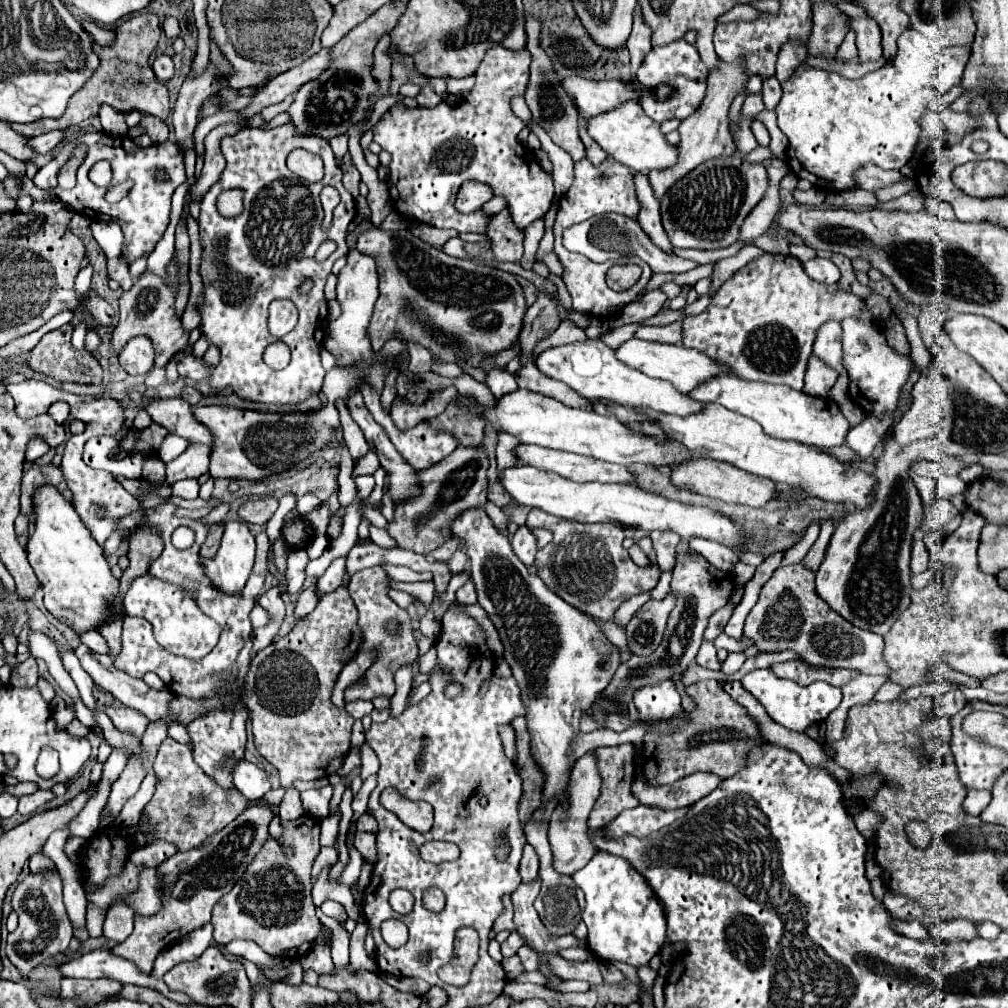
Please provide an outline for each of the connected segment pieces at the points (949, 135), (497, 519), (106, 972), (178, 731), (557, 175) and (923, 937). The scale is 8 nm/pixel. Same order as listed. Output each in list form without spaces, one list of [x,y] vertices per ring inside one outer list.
[[[947,105],[943,111],[941,111],[941,119],[945,123],[945,143],[957,143],[967,131],[971,131],[975,127],[975,123],[969,119],[969,115],[965,113],[955,113],[951,109],[951,105]]]
[[[487,501],[483,509],[485,509],[485,513],[489,515],[489,519],[493,521],[493,525],[499,527],[499,529],[505,533],[505,529],[507,529],[507,519],[505,519],[505,515],[501,513],[501,509],[499,509],[493,501]]]
[[[97,949],[91,953],[83,953],[77,959],[59,963],[57,969],[63,977],[85,977],[85,979],[97,979],[97,977],[111,977],[121,983],[133,983],[141,987],[151,987],[167,995],[169,999],[177,1003],[191,1003],[191,999],[183,993],[173,993],[165,987],[161,979],[153,979],[151,975],[143,975],[131,961],[111,955],[107,949]]]
[[[169,721],[169,737],[173,737],[179,743],[189,743],[189,735],[187,735],[185,727],[175,721]]]
[[[533,123],[535,129],[535,135],[539,137],[541,141],[541,149],[549,155],[549,161],[553,163],[553,181],[555,181],[555,193],[557,195],[563,195],[571,183],[573,183],[573,163],[571,163],[571,157],[567,153],[563,153],[549,137],[547,133],[537,125]]]
[[[893,919],[893,927],[895,927],[897,933],[907,935],[907,937],[913,937],[913,939],[917,939],[917,941],[927,941],[927,939],[931,939],[929,931],[927,931],[925,927],[921,927],[921,923],[919,923],[917,919],[907,921],[907,923],[905,923],[905,921],[899,921],[899,919]]]

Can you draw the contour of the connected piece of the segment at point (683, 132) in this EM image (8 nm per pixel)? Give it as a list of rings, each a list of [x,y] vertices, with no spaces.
[[[719,59],[719,65],[713,71],[709,71],[707,97],[703,99],[697,113],[687,117],[679,125],[679,135],[681,135],[681,141],[677,145],[679,161],[673,167],[667,167],[665,171],[649,171],[649,183],[651,183],[657,199],[661,199],[661,195],[665,195],[665,191],[675,181],[685,177],[697,165],[701,165],[709,159],[715,159],[715,157],[735,153],[735,145],[733,145],[733,139],[729,133],[729,107],[737,95],[747,95],[747,81],[749,81],[749,75],[745,75],[745,67],[741,67],[741,63],[721,63],[721,59]]]

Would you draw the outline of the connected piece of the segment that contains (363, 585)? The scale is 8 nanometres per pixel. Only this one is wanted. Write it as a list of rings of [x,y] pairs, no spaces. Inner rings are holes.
[[[369,567],[369,569],[363,569],[363,571],[359,571],[351,577],[349,595],[351,595],[357,611],[359,611],[359,627],[363,631],[363,643],[361,643],[359,651],[363,651],[363,653],[377,651],[377,655],[373,659],[373,665],[365,673],[365,683],[355,687],[355,689],[351,687],[345,693],[347,703],[357,701],[357,699],[373,701],[375,697],[391,697],[395,693],[395,683],[393,683],[395,671],[405,663],[413,663],[419,655],[417,639],[415,639],[415,633],[413,633],[409,613],[403,611],[397,603],[393,603],[387,593],[389,593],[389,575],[385,573],[383,567]],[[389,619],[397,619],[401,623],[401,633],[397,633],[397,635],[385,633],[383,627]]]

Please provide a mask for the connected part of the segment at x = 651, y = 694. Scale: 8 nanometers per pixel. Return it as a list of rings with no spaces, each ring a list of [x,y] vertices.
[[[673,681],[641,687],[635,693],[633,701],[635,701],[635,707],[643,719],[673,717],[683,711],[681,697],[679,697]]]

